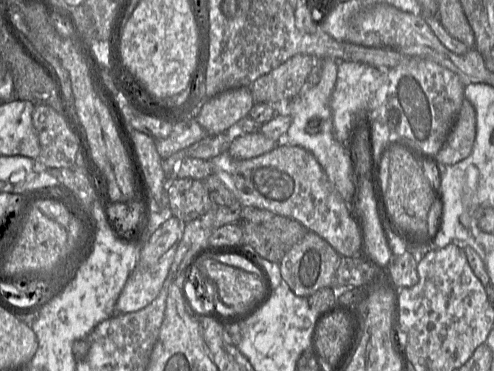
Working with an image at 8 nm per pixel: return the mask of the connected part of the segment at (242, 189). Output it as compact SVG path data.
M279 142L271 151L250 159L235 159L223 152L209 161L212 173L222 178L241 206L266 209L294 219L325 239L341 257L357 256L359 232L351 200L347 204L342 199L311 152Z

